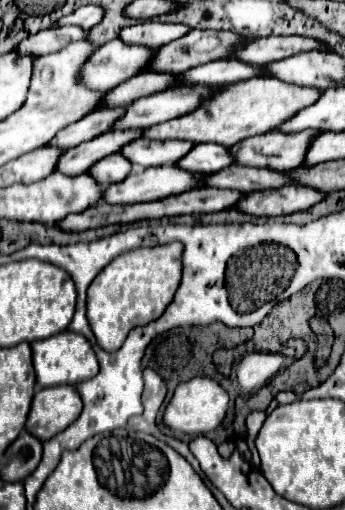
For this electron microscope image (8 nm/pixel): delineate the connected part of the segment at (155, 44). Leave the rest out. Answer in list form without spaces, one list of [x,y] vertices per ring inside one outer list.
[[[142,22],[142,24],[134,24],[134,26],[126,26],[124,30],[120,30],[118,38],[128,44],[128,46],[144,46],[150,50],[156,50],[164,44],[168,44],[168,40],[176,40],[178,36],[184,36],[190,28],[184,24],[160,24],[160,22]]]

